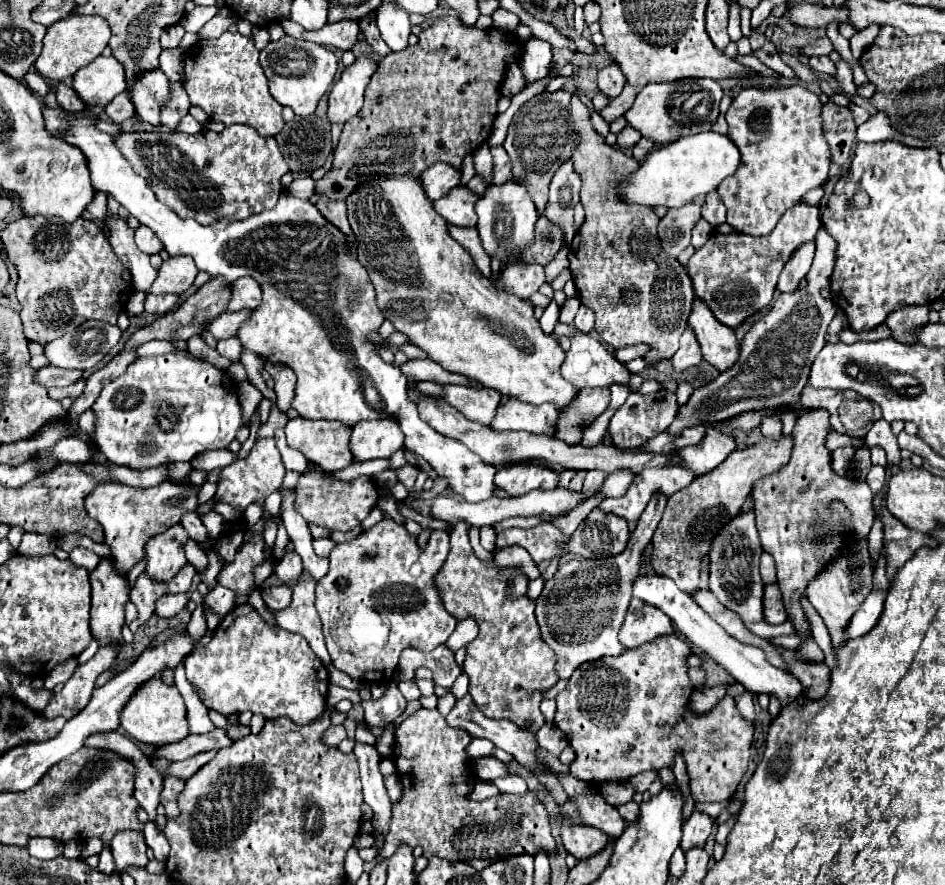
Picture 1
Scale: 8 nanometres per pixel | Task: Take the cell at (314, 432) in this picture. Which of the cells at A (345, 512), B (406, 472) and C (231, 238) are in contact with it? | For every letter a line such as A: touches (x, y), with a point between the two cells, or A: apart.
A: touches (321, 467)
B: apart
C: touches (325, 419)

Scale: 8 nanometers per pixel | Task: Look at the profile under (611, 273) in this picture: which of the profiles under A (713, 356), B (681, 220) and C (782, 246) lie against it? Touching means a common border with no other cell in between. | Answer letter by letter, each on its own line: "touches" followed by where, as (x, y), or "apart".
A: touches (690, 312)
B: touches (660, 243)
C: touches (691, 281)

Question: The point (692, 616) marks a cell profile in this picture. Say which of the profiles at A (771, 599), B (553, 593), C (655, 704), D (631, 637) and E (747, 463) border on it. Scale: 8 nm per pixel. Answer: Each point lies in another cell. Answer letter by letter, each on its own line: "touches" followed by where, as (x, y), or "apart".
A: apart
B: touches (633, 583)
C: touches (683, 638)
D: touches (658, 609)
E: touches (675, 584)

